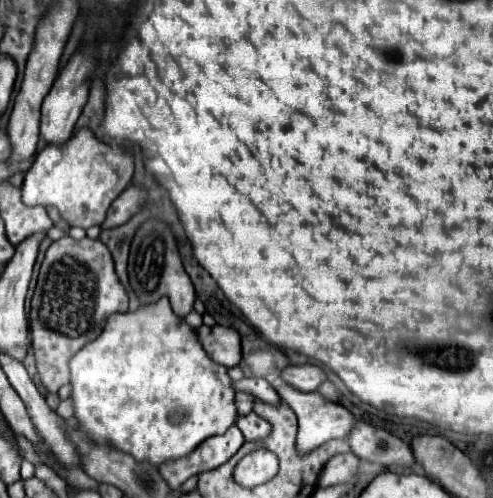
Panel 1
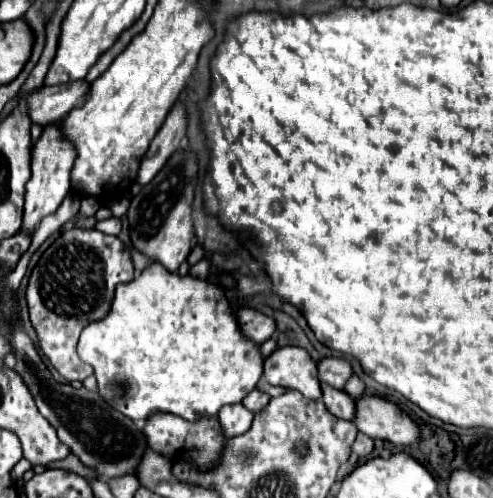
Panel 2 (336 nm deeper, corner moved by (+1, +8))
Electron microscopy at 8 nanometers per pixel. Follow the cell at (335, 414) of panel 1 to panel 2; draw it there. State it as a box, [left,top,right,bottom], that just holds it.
[264,346,322,400]

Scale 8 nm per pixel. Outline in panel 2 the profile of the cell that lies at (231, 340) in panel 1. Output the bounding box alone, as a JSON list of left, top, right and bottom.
[238,308,276,344]

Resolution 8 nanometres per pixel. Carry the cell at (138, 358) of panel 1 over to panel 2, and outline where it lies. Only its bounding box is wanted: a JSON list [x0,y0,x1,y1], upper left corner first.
[78,262,264,420]

